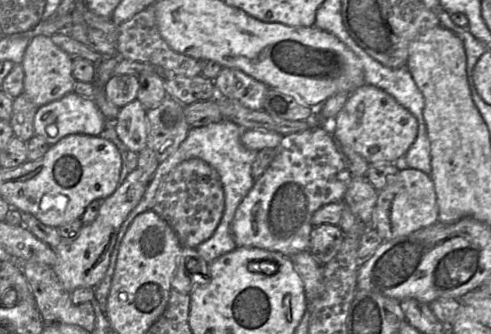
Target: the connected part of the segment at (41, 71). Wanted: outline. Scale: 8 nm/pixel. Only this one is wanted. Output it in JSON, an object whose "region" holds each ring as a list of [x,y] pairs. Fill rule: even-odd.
{"region":[[[34,37],[27,46],[21,63],[24,71],[24,94],[40,107],[71,93],[76,83],[72,61],[67,53],[54,44],[51,37]]]}

